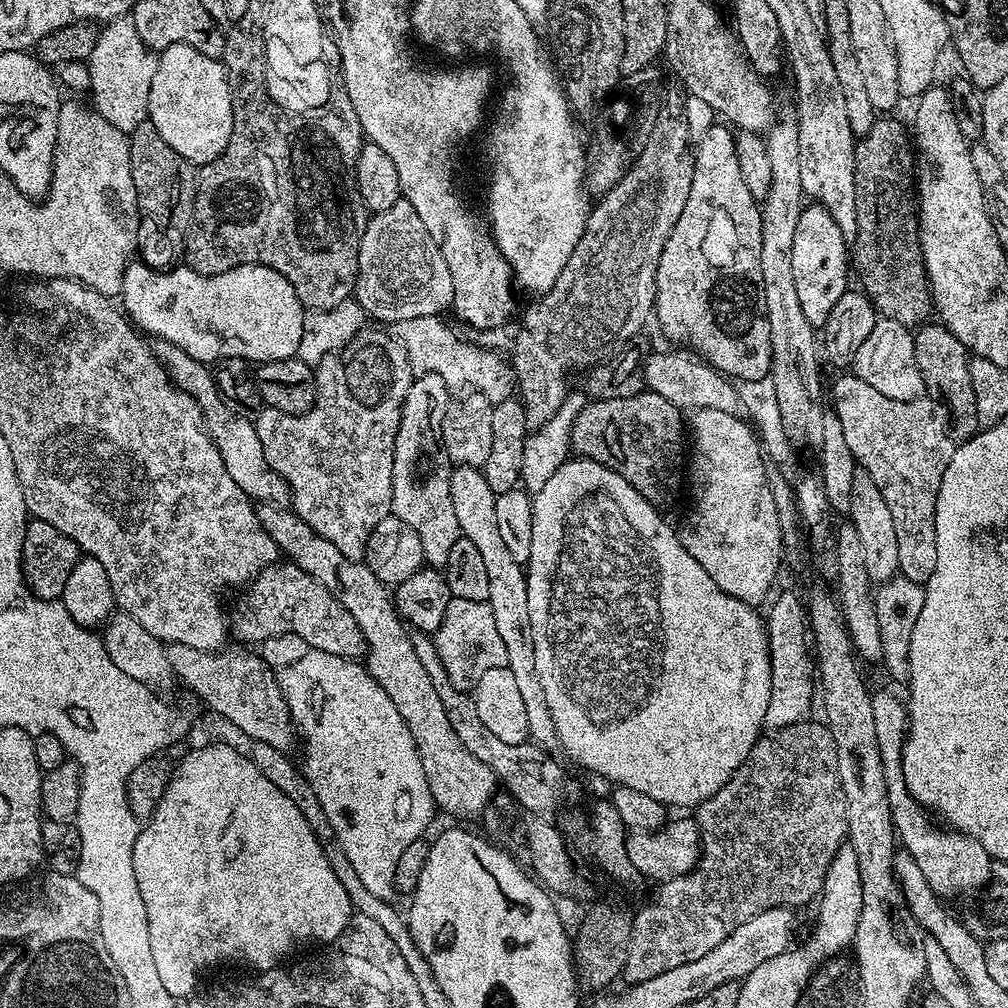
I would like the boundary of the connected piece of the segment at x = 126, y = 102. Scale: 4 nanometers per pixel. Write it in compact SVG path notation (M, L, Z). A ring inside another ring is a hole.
M128 16L105 23L99 33L98 42L94 42L94 50L86 62L90 70L90 104L110 126L130 134L148 120L150 82L154 82L157 53L138 38L138 30L134 30L134 22Z

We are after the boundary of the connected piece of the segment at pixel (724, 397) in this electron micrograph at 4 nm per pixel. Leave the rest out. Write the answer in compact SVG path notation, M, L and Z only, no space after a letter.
M656 352L649 360L647 357L642 364L645 389L666 398L666 402L681 410L709 408L726 410L726 414L739 413L742 408L739 387L723 372L716 371L711 364L688 352Z

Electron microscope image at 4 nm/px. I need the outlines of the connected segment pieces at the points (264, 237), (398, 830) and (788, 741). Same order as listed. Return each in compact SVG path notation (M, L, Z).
M251 11L242 14L227 29L224 37L224 59L222 61L226 70L226 78L232 95L232 129L230 130L230 142L226 142L226 150L214 162L203 165L199 169L196 182L196 197L194 198L194 210L190 218L190 226L186 233L184 243L183 259L187 267L193 268L203 276L222 274L226 270L234 270L234 266L243 264L261 264L278 270L294 286L294 294L298 294L300 303L308 310L330 310L338 306L344 300L353 295L356 286L356 275L358 274L358 250L359 240L362 238L363 230L367 226L370 213L360 200L359 192L355 191L350 183L356 167L356 122L358 114L348 116L348 120L318 120L310 114L297 114L285 112L283 108L276 105L275 99L268 94L266 83L266 57L264 55L265 35L261 25L252 17Z
M309 650L306 658L301 658L300 661L294 662L292 667L283 669L279 673L278 681L281 694L289 706L295 731L300 740L304 739L304 764L302 760L304 777L310 782L314 794L321 801L322 810L326 810L326 818L330 818L330 826L334 826L334 834L338 838L346 858L350 858L350 866L354 866L358 878L362 878L366 890L370 890L370 894L375 894L378 898L391 901L394 896L394 866L398 866L398 858L405 852L406 846L410 846L410 842L419 840L425 835L424 831L432 824L432 812L437 811L435 802L428 795L428 783L426 774L422 770L422 758L418 758L418 750L414 738L410 734L410 726L406 726L406 722L402 722L402 714L398 714L394 702L390 702L386 690L382 690L382 686L378 686L378 682L374 682L367 667L359 659Z
M805 718L799 720L797 724L782 726L765 731L757 740L755 746L750 750L746 762L738 766L738 770L710 798L706 798L695 809L694 819L697 826L700 827L700 858L696 862L695 868L690 872L684 873L683 876L673 880L665 880L659 885L660 888L652 896L649 904L641 906L632 916L632 929L630 930L630 950L626 950L626 962L624 963L623 979L629 985L640 984L643 980L649 980L651 976L662 974L666 970L674 970L674 966L682 966L686 962L694 962L694 958L702 958L702 954L710 954L742 922L754 918L754 914L762 914L771 908L787 908L797 906L796 904L808 904L819 897L826 870L834 858L834 854L840 849L841 845L846 842L848 834L848 819L846 818L846 794L842 794L842 782L838 778L838 762L836 761L836 747L834 746L834 734L829 730L827 723L819 719Z

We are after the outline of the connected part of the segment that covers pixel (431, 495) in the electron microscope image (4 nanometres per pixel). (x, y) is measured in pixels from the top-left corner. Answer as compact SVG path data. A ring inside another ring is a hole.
M424 372L413 379L410 390L404 399L400 411L400 425L394 446L394 474L392 475L392 510L391 515L402 518L418 534L422 542L422 554L425 565L443 569L446 558L450 558L450 549L454 542L460 539L458 517L454 514L454 502L450 498L450 478L452 468L444 445L440 442L442 434L442 418L450 403L450 389L442 377L432 372Z

